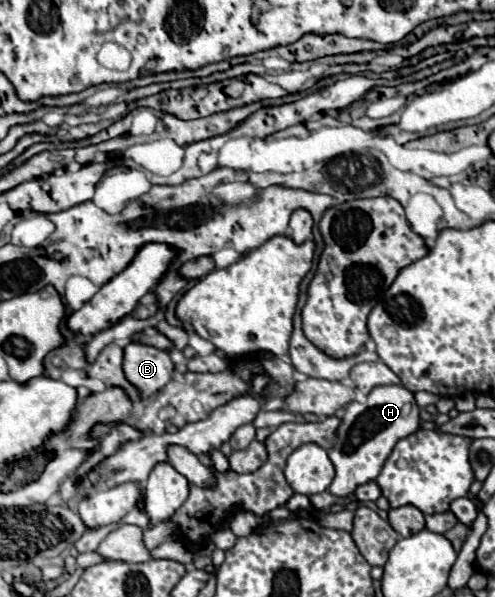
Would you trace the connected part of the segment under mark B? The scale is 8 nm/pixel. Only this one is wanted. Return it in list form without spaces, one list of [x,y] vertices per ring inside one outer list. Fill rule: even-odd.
[[[133,341],[125,347],[123,371],[127,381],[143,399],[147,399],[155,395],[167,381],[171,381],[175,369],[167,351]]]

